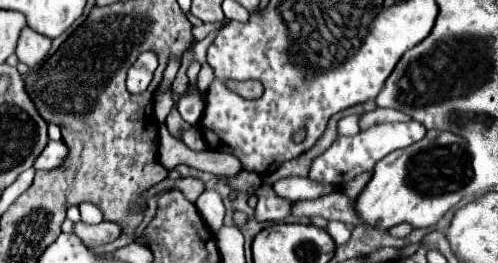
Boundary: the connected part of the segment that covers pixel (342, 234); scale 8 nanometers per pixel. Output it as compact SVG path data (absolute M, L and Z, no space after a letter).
M329 220L327 232L329 232L329 236L335 240L337 246L339 246L339 244L345 244L345 242L349 240L349 236L351 236L349 226L343 224L343 222L337 222L337 220Z

